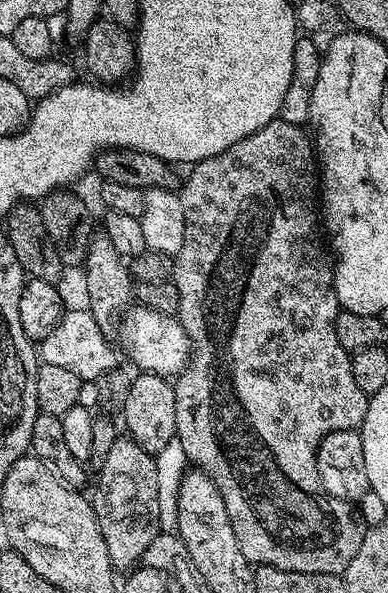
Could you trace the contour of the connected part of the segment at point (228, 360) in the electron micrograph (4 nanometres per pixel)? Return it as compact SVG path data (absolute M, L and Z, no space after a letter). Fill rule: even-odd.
M283 120L267 123L267 127L259 127L255 135L247 135L247 139L239 139L227 151L215 155L211 159L196 162L188 170L189 178L184 178L179 189L183 203L183 219L185 234L183 247L175 255L174 273L171 284L179 291L179 307L176 318L183 331L187 331L189 340L189 363L180 377L176 378L175 391L175 440L181 444L185 452L186 462L190 466L202 469L219 487L219 495L223 495L223 507L227 507L227 515L231 519L231 527L235 531L235 539L239 539L239 551L248 559L249 564L270 565L288 573L335 573L344 574L347 563L355 559L359 551L359 543L363 543L365 529L348 501L340 501L325 490L319 479L317 466L317 448L328 433L360 430L363 415L367 415L370 394L359 391L355 379L351 375L350 350L339 343L339 335L335 335L335 323L339 306L337 292L333 286L334 266L325 258L325 249L321 246L319 229L319 181L315 176L315 145L310 134L299 125L292 125Z

